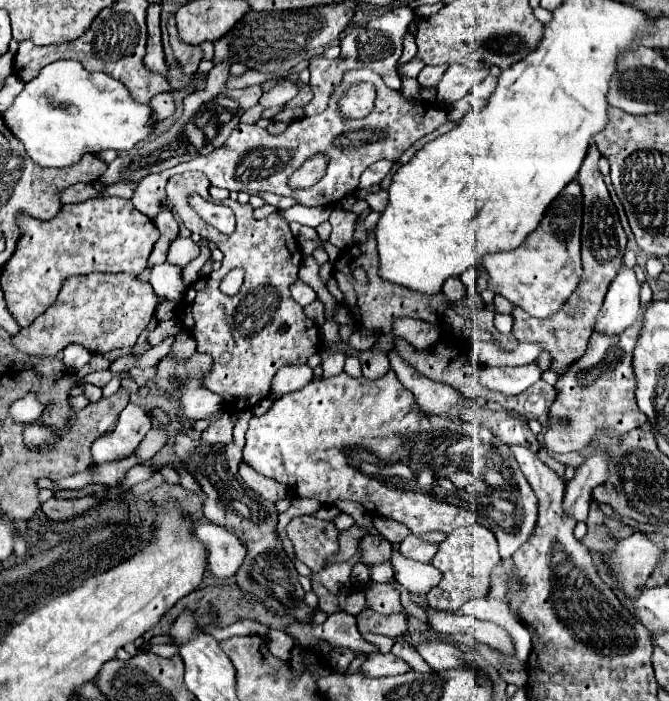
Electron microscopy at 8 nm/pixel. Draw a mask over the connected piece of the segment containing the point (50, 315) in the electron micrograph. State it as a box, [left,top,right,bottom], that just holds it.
[12,274,158,358]

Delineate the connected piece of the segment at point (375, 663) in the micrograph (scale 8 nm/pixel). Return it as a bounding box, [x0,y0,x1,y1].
[360,654,410,678]

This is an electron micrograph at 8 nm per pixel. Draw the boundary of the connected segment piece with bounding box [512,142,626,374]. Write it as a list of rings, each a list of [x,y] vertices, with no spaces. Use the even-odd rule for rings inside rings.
[[[594,142],[590,144],[590,150],[582,162],[582,168],[576,176],[576,182],[582,186],[582,204],[584,204],[584,222],[582,222],[582,266],[584,266],[584,278],[580,280],[580,286],[574,290],[572,298],[564,304],[564,310],[560,314],[554,314],[552,318],[538,320],[530,314],[524,314],[524,310],[514,308],[514,336],[520,342],[540,342],[546,352],[552,356],[552,370],[562,374],[570,362],[580,358],[586,350],[588,338],[594,332],[596,316],[602,308],[604,294],[608,290],[608,284],[618,274],[622,266],[622,258],[626,252],[626,234],[622,230],[620,218],[616,214],[616,208],[610,200],[608,188],[604,184],[604,178],[598,170],[600,152],[596,150]]]

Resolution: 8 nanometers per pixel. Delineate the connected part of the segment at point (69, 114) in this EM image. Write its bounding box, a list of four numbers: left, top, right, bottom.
[4,60,154,168]

